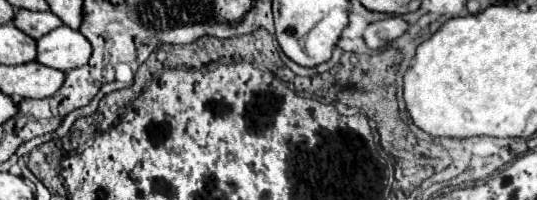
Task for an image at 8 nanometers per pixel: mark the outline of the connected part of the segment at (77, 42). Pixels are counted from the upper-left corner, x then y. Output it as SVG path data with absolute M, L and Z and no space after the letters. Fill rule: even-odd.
M59 25L37 41L37 63L59 71L81 67L91 57L91 43L67 25Z

